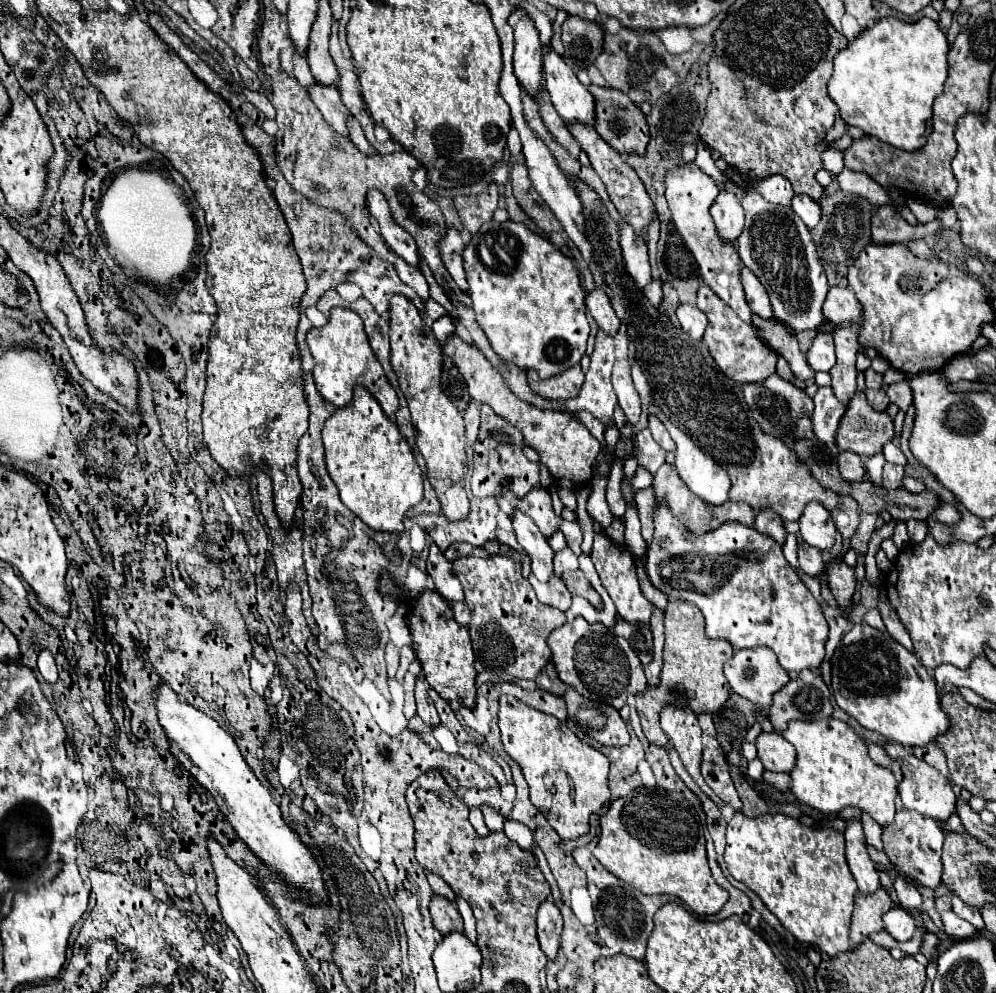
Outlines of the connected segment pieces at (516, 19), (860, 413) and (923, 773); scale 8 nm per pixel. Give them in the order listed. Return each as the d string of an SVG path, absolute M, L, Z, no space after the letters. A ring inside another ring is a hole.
M515 8L509 16L509 26L515 32L515 54L513 54L513 68L521 88L531 96L539 98L543 86L543 46L539 42L539 34L531 22L531 18Z
M856 392L835 434L835 444L839 452L849 450L859 456L875 456L891 438L893 420L885 412L873 410L867 404L863 392Z
M887 744L885 746L887 754L897 760L901 764L903 770L903 780L899 784L899 796L905 808L913 808L923 816L929 816L933 820L949 820L953 814L957 814L957 796L951 790L949 780L937 772L933 766L929 766L927 762L921 762L917 756L913 756L905 746L897 746L897 744Z

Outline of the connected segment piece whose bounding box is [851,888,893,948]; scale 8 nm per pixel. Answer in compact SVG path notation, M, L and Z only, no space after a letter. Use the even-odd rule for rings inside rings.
M883 888L873 892L869 898L865 898L859 892L855 894L855 910L853 910L853 918L851 918L851 940L853 940L855 948L871 932L883 930L881 916L889 908L893 908L893 900L887 894L887 890L883 890Z

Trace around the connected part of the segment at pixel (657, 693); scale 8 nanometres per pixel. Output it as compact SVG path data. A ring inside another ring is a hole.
M681 600L669 602L665 610L665 652L659 678L661 684L649 686L645 692L635 696L643 734L651 744L661 748L667 744L667 736L659 726L659 712L665 702L679 707L689 706L697 715L701 712L713 715L719 711L729 698L729 682L725 682L723 676L723 664L729 658L731 654L723 640L711 640L705 636L705 622L701 622L701 612L693 604Z

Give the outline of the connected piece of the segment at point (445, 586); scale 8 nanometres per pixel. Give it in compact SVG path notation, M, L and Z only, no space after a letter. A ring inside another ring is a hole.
M437 546L429 548L429 558L427 558L427 572L435 582L435 590L447 600L447 602L457 602L463 598L461 582L453 574L451 562L443 556L443 552Z

